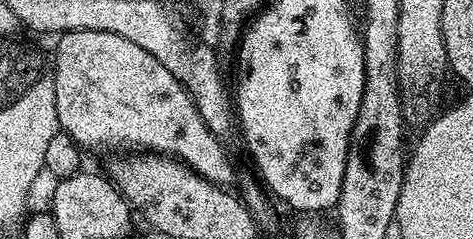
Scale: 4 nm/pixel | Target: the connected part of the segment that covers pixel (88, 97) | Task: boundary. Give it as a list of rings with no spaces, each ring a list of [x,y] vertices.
[[[94,30],[66,32],[56,44],[56,73],[51,73],[54,82],[54,94],[58,102],[58,122],[61,129],[74,138],[81,150],[88,148],[92,152],[114,150],[124,154],[159,154],[170,156],[187,164],[190,170],[197,172],[217,186],[228,186],[232,180],[232,166],[224,153],[225,145],[202,122],[202,114],[194,106],[190,94],[154,58],[146,54],[142,46],[134,46],[127,38],[118,38],[118,34],[106,34]]]

